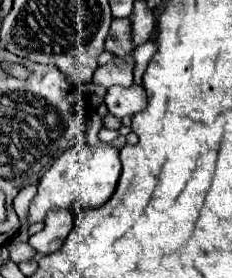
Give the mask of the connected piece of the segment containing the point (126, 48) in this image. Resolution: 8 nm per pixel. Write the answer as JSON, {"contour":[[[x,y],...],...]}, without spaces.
{"contour":[[[115,19],[113,21],[113,25],[109,29],[105,49],[111,51],[115,57],[125,57],[125,55],[129,55],[133,51],[131,21],[129,19]]]}

